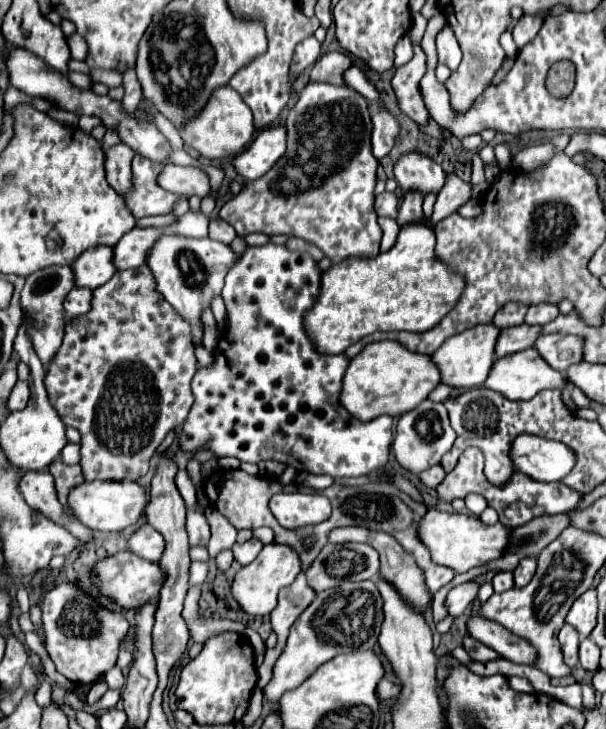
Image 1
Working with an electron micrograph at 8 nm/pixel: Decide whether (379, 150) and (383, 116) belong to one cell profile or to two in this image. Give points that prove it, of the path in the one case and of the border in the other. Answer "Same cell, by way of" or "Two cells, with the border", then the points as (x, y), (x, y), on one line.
Same cell, by way of (376, 139)

